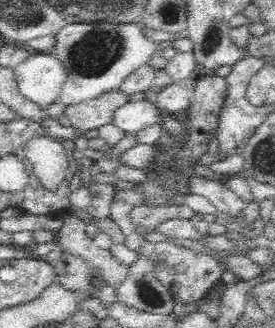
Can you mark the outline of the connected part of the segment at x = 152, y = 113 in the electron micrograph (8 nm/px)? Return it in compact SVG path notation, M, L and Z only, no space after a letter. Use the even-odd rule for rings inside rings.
M152 99L127 101L112 113L111 121L124 135L135 136L141 129L159 122L162 112Z

